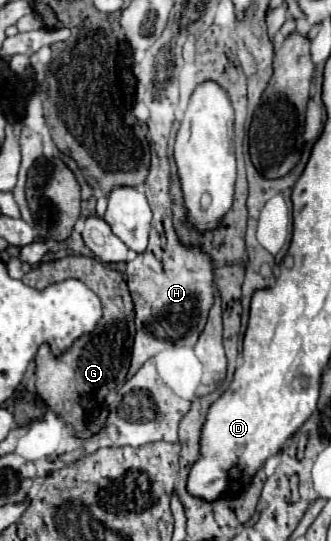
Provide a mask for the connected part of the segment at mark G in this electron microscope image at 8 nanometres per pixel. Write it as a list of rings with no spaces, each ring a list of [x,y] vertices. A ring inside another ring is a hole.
[[[68,255],[58,261],[40,263],[40,265],[32,267],[32,271],[26,273],[22,281],[32,289],[46,289],[48,285],[64,281],[64,279],[80,279],[82,283],[86,283],[98,295],[98,299],[102,303],[102,317],[92,333],[86,333],[80,339],[76,339],[72,343],[72,347],[68,351],[64,351],[62,355],[54,355],[54,351],[48,343],[44,343],[38,349],[38,355],[36,355],[36,393],[46,401],[46,405],[50,409],[54,409],[58,415],[62,415],[66,419],[66,423],[72,427],[76,437],[90,437],[90,435],[98,433],[100,427],[104,425],[104,419],[106,419],[104,397],[108,395],[110,389],[116,387],[118,381],[126,379],[126,373],[130,367],[130,349],[132,349],[132,341],[134,341],[134,333],[136,333],[136,329],[134,329],[134,303],[132,303],[132,297],[130,297],[130,291],[128,291],[128,285],[126,285],[126,279],[122,277],[122,273],[100,263],[98,259],[84,257],[84,255]]]

